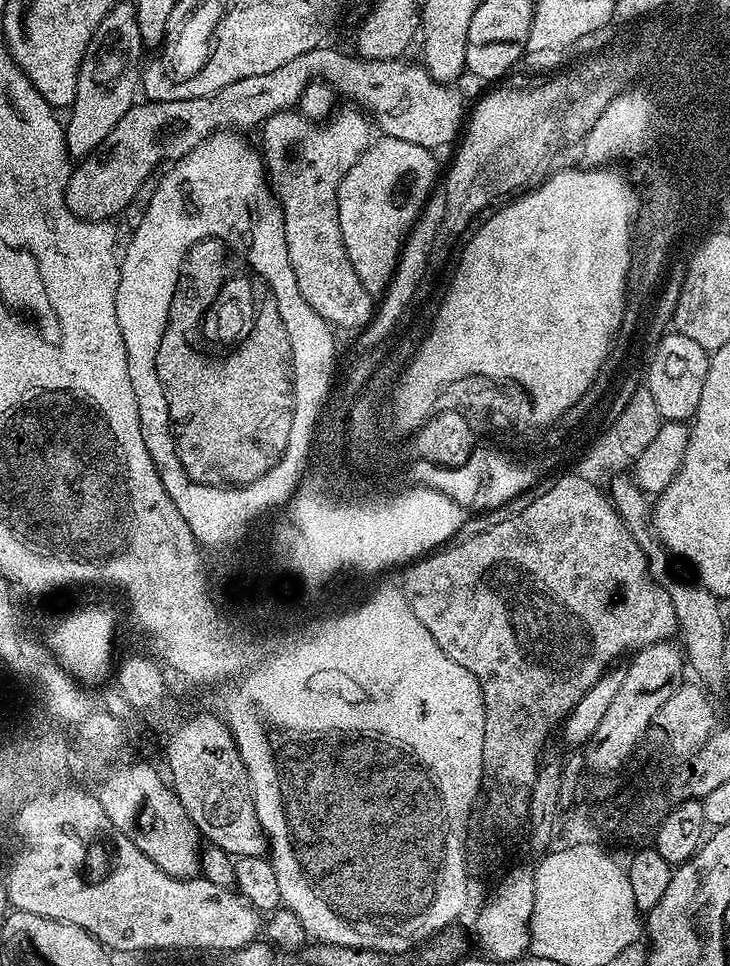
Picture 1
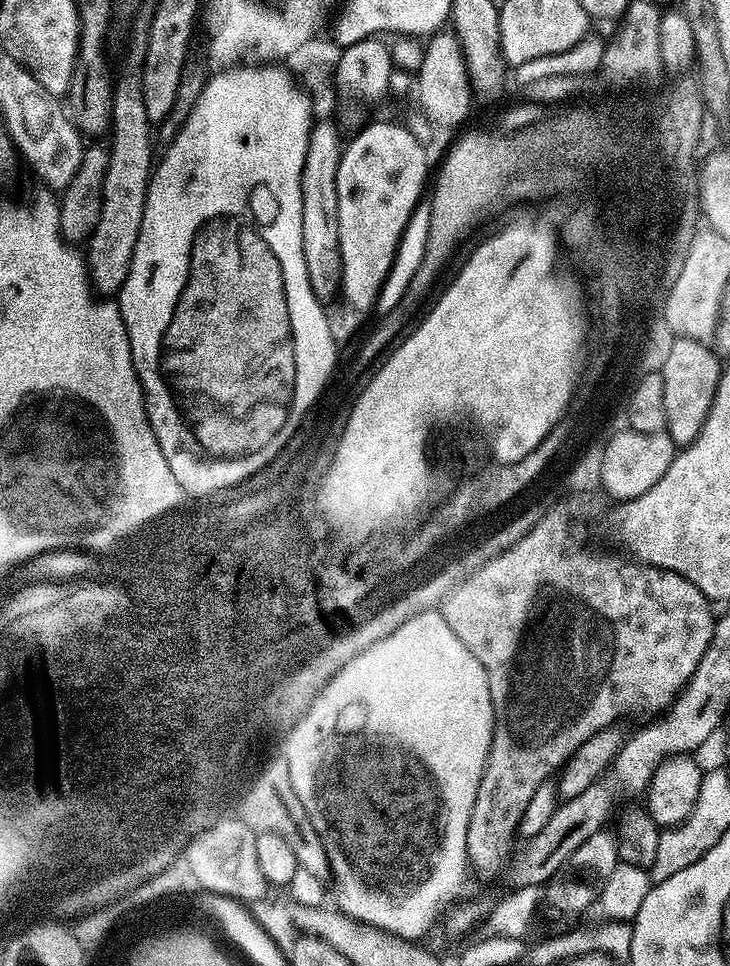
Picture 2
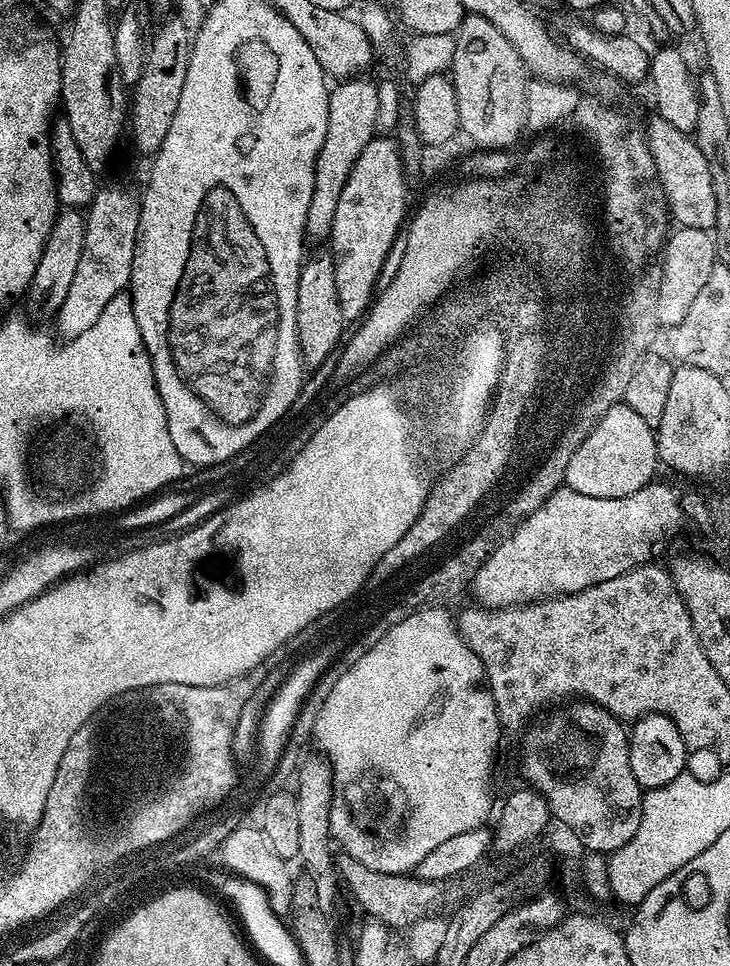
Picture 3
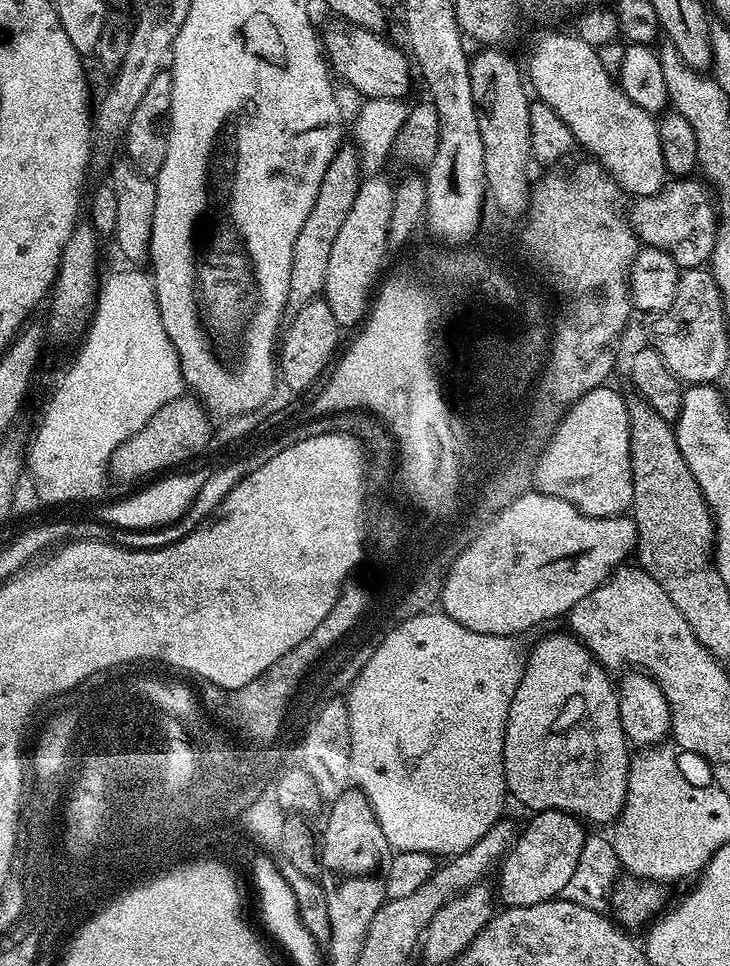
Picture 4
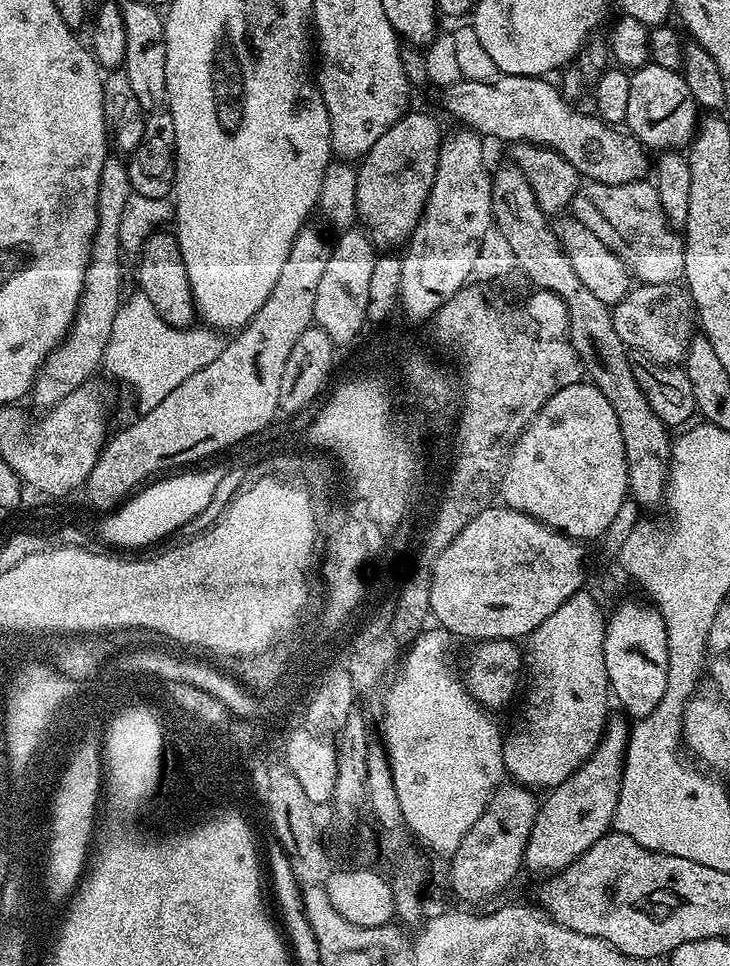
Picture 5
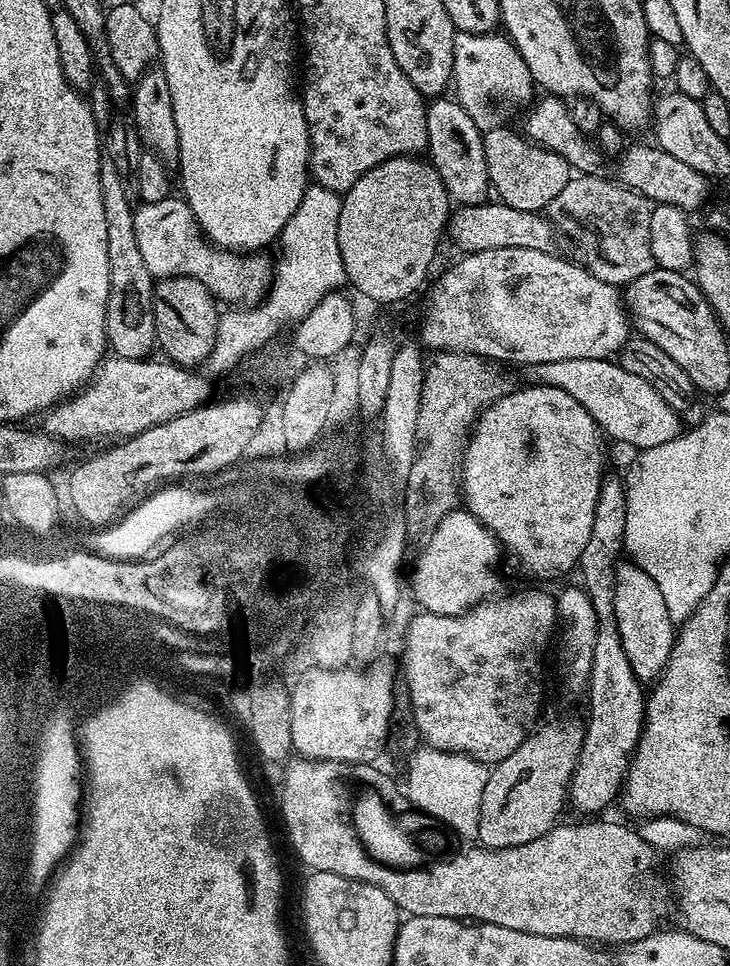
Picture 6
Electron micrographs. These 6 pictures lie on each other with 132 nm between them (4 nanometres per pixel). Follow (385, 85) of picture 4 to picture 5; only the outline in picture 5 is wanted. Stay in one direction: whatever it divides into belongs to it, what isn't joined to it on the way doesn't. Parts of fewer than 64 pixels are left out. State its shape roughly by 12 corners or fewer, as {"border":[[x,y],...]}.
{"border":[[545,77],[463,78],[440,94],[465,127],[542,145],[591,183],[650,172],[631,133],[574,110]]}

